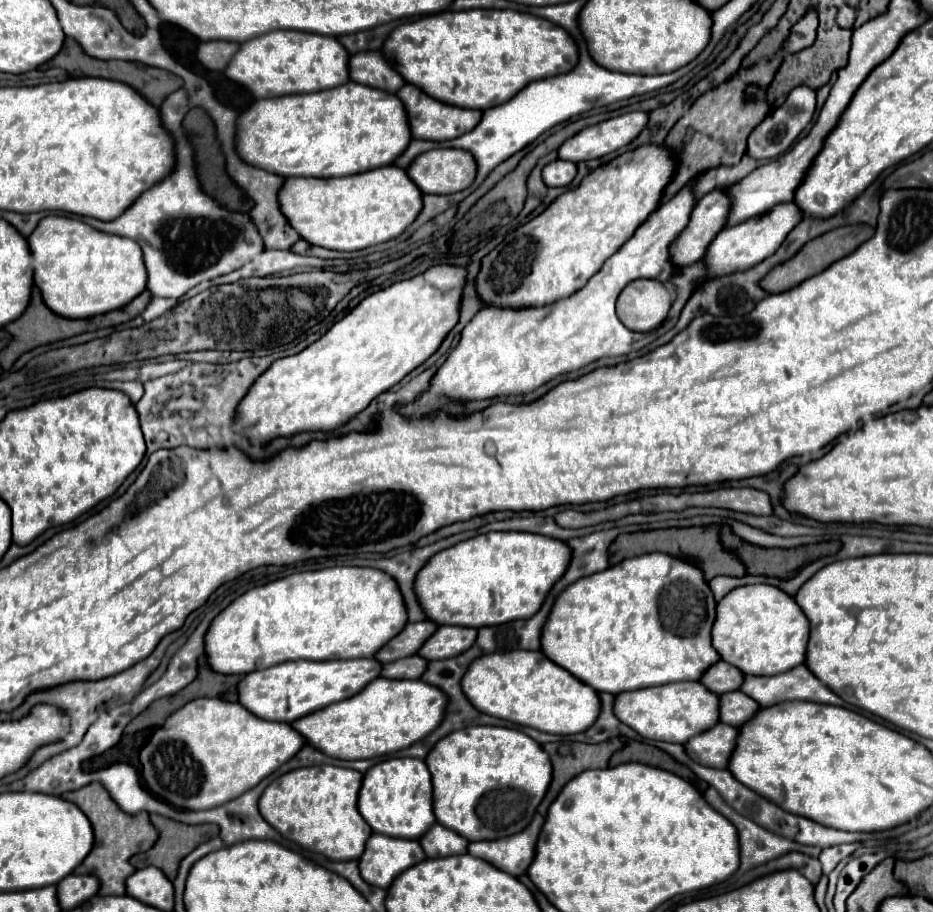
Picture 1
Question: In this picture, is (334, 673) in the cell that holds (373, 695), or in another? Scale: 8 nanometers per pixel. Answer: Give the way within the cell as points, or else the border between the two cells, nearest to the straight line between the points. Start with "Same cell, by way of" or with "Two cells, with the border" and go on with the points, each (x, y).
Two cells, with the border (332, 704), (347, 700), (358, 694), (358, 692), (364, 691), (364, 688), (367, 688), (368, 684), (372, 683), (372, 680), (379, 678), (381, 675)

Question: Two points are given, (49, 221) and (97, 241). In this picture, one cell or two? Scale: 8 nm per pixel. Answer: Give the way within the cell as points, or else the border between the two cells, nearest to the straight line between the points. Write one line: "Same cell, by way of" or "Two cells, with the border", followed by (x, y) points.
Same cell, by way of (85, 231)

